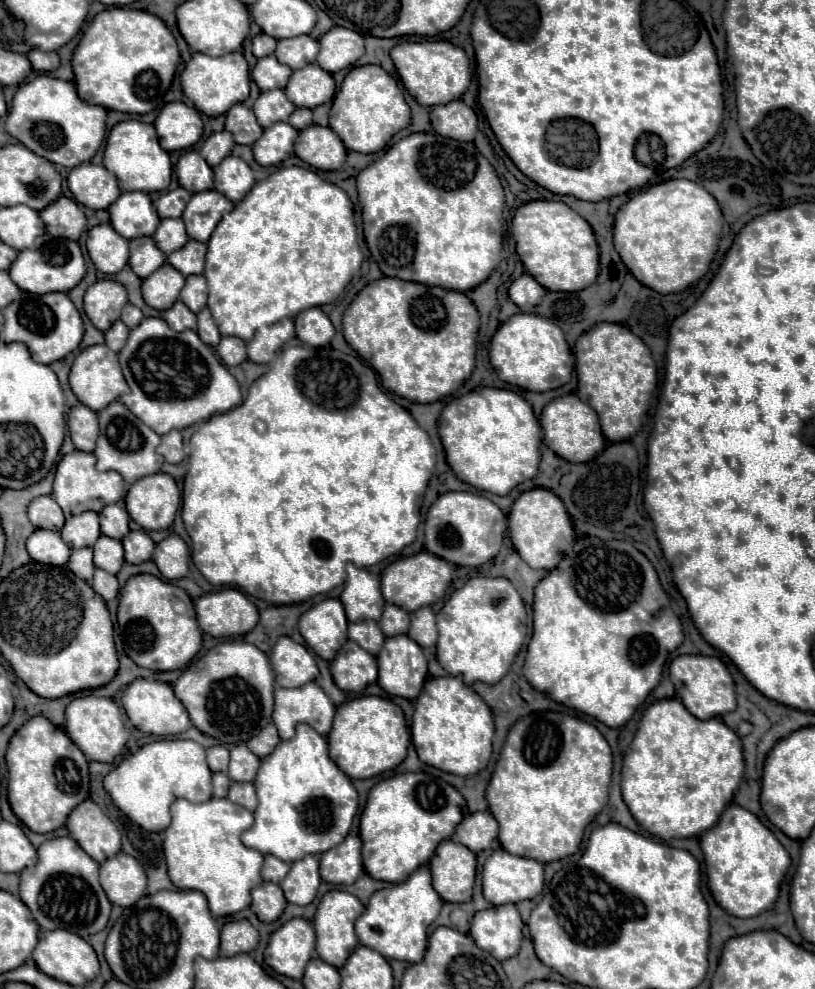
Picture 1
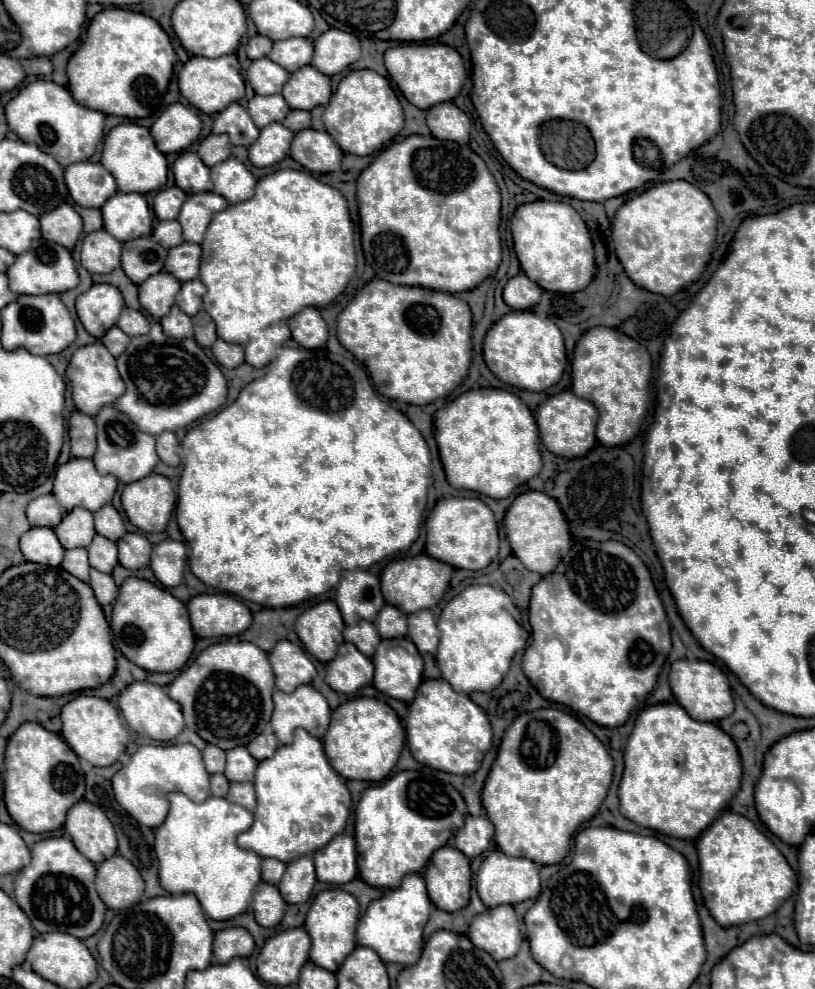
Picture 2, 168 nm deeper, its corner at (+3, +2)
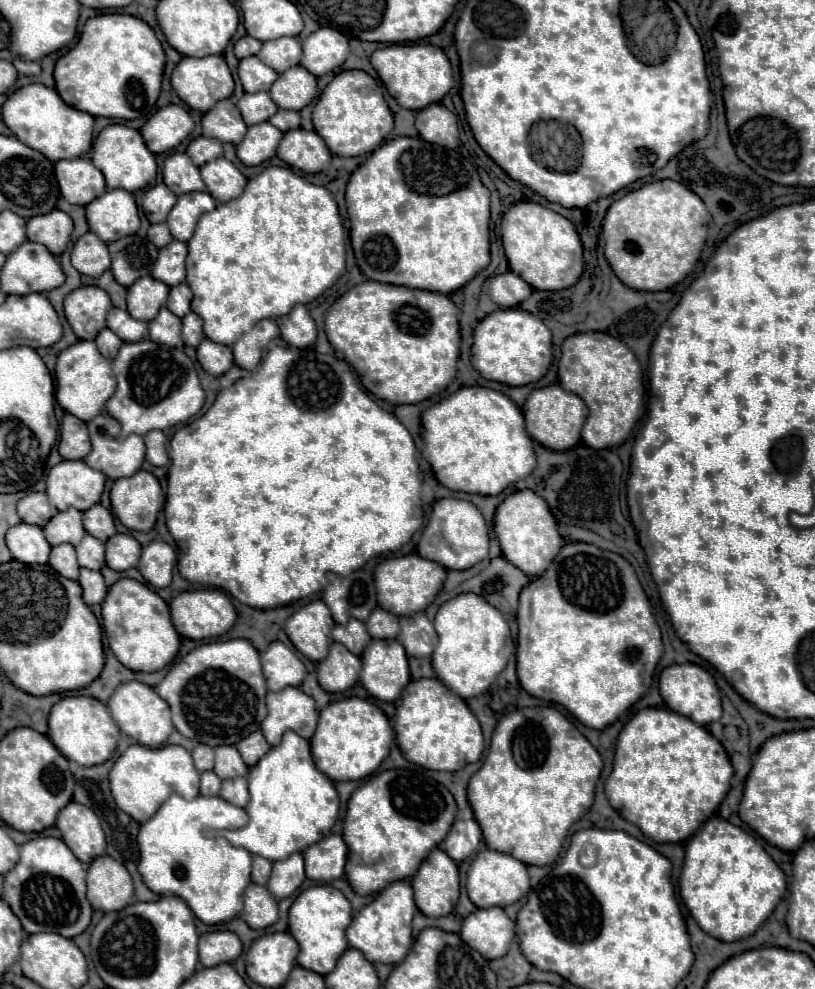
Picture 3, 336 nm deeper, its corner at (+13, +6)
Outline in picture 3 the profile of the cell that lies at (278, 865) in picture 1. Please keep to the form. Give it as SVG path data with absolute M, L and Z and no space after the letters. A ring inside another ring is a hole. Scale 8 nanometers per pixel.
M253 856L253 872L251 872L251 880L257 884L267 884L269 874L271 874L271 866L273 862L261 858L261 856Z

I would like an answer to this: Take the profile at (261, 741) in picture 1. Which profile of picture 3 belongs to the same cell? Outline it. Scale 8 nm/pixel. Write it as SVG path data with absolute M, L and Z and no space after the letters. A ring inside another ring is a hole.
M253 732L253 734L249 734L249 738L245 738L237 744L237 750L247 766L255 766L269 752L269 748L271 746L267 744L267 740L263 738L261 732Z

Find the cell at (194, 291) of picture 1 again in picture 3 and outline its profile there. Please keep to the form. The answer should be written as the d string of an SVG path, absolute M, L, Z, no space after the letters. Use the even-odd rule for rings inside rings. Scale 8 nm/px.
M183 282L183 284L177 284L171 288L169 292L169 298L167 298L167 308L173 310L173 314L177 314L179 318L183 318L185 314L191 312L191 288Z

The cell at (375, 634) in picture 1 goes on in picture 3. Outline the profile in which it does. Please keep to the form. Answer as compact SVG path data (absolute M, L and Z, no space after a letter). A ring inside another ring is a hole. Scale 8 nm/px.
M351 618L345 626L335 626L333 628L333 640L341 642L349 652L361 656L363 648L371 642L369 632L365 630L365 624Z

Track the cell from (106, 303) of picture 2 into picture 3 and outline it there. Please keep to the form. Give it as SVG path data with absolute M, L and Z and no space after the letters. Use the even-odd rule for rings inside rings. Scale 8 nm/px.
M81 286L65 296L65 316L79 340L95 340L105 328L111 298L97 286Z

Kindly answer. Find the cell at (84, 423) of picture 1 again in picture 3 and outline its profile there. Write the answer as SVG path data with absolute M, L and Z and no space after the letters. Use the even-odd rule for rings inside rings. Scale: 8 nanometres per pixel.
M65 414L61 424L59 454L63 460L83 460L89 454L89 432L87 424L73 414Z

